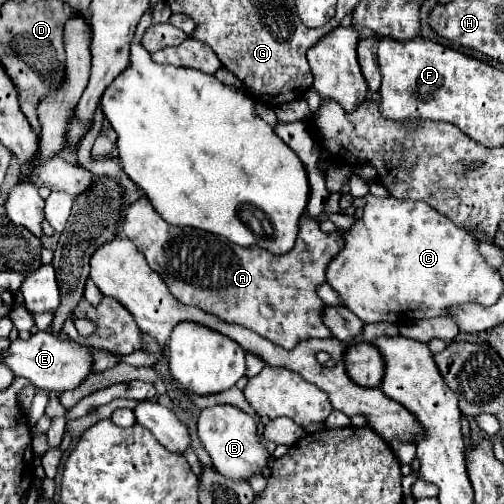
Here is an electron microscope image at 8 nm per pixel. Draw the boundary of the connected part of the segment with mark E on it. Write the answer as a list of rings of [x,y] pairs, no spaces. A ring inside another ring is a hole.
[[[38,331],[32,333],[30,339],[14,339],[10,349],[4,353],[2,359],[16,377],[28,379],[34,387],[54,391],[54,393],[64,393],[76,389],[84,379],[94,371],[94,353],[92,347],[72,341],[72,339],[60,339],[54,337],[50,331]]]

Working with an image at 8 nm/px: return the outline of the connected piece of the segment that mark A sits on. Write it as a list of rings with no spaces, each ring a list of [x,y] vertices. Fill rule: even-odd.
[[[148,197],[138,199],[126,209],[124,233],[130,241],[134,241],[136,249],[144,255],[146,263],[166,281],[172,295],[184,305],[200,307],[202,311],[212,313],[226,323],[236,323],[246,329],[252,329],[264,339],[270,339],[272,343],[284,349],[292,349],[302,339],[330,337],[328,327],[320,319],[320,311],[324,303],[318,297],[316,289],[318,285],[326,283],[326,267],[332,261],[334,253],[342,249],[342,233],[338,231],[330,235],[322,233],[318,223],[308,215],[302,215],[300,235],[296,239],[294,249],[286,255],[272,255],[258,247],[238,247],[226,241],[224,237],[220,239],[218,235],[212,235],[200,229],[172,227],[152,209],[152,203],[148,201]]]

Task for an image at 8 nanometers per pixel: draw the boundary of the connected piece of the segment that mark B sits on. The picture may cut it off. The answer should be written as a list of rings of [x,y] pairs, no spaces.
[[[216,405],[212,409],[202,409],[198,415],[198,435],[204,449],[210,453],[214,469],[234,481],[250,481],[254,475],[262,475],[268,469],[272,453],[262,445],[256,423],[244,411],[232,405]]]

